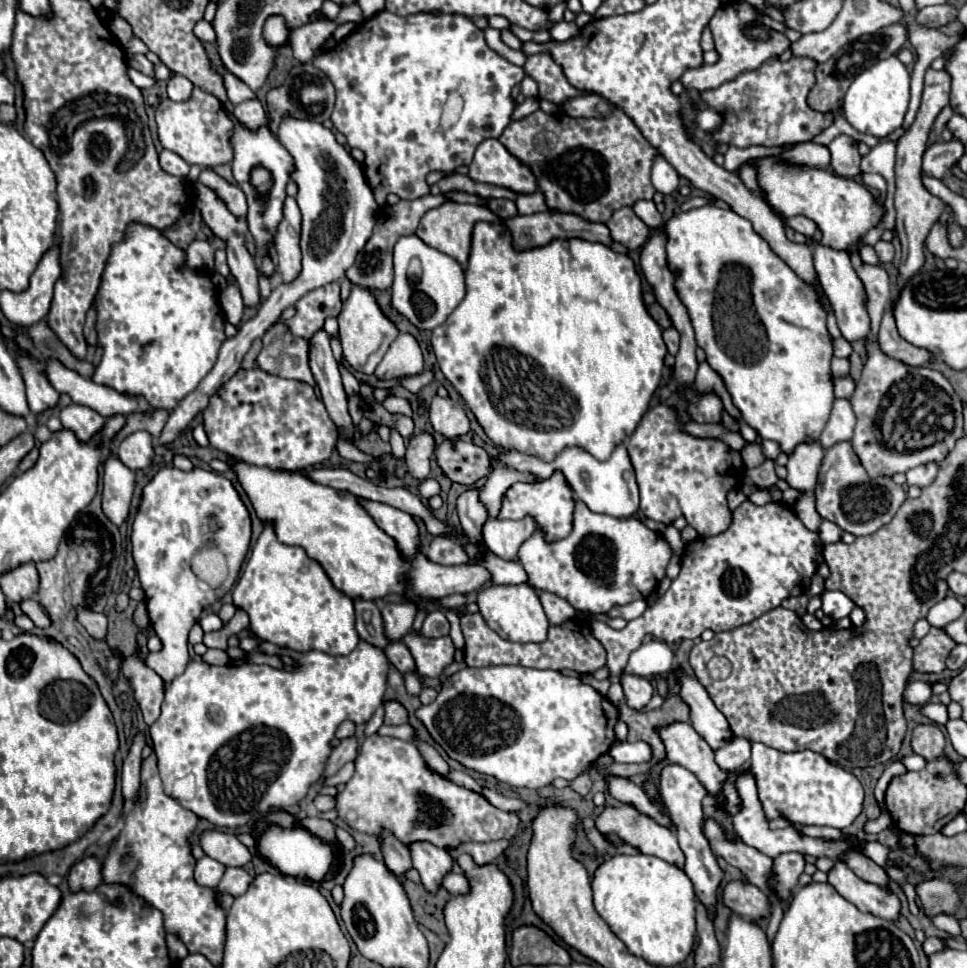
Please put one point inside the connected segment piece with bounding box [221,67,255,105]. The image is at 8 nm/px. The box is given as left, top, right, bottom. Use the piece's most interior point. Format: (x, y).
(237, 91)

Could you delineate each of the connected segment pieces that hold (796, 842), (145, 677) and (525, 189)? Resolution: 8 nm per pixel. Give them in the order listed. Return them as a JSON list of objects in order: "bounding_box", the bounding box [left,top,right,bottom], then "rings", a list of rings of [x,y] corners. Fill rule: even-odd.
[{"bounding_box":[733,775,865,861],"rings":[[[741,775],[741,777],[737,779],[737,791],[739,791],[741,799],[743,799],[743,809],[741,809],[737,815],[733,815],[735,833],[737,833],[737,837],[739,837],[743,843],[747,843],[747,845],[759,849],[761,853],[765,853],[765,855],[769,855],[769,857],[777,857],[779,853],[785,853],[785,851],[797,851],[797,853],[803,853],[803,855],[829,857],[829,859],[835,861],[835,859],[839,859],[839,857],[845,855],[845,853],[861,851],[861,849],[863,849],[865,839],[861,839],[861,837],[851,839],[851,835],[841,837],[841,839],[819,839],[819,837],[803,835],[803,833],[797,829],[797,825],[789,825],[789,827],[785,827],[785,829],[771,831],[771,829],[769,829],[769,823],[767,823],[767,819],[765,819],[765,815],[763,815],[763,811],[761,811],[761,803],[759,803],[759,799],[757,799],[757,787],[755,787],[755,783],[753,783],[753,777],[751,777],[751,775]]]},{"bounding_box":[123,655,165,725],"rings":[[[131,655],[129,659],[123,661],[123,673],[133,687],[133,695],[141,707],[145,723],[153,725],[161,715],[161,703],[165,691],[161,677],[149,667],[145,667],[145,663],[139,661],[137,655]]]},{"bounding_box":[469,139,537,195],"rings":[[[485,139],[485,143],[477,147],[475,159],[469,165],[469,179],[507,187],[523,195],[537,191],[533,175],[529,175],[529,171],[525,171],[525,167],[521,167],[497,139]]]}]

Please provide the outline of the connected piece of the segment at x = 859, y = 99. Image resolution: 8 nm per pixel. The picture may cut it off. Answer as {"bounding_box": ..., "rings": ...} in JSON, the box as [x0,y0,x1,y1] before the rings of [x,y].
{"bounding_box":[843,55,911,137],"rings":[[[895,55],[875,63],[873,67],[857,75],[849,91],[845,93],[845,101],[843,101],[845,119],[861,133],[887,137],[891,131],[895,131],[903,123],[905,111],[909,105],[909,83],[911,83],[911,75],[907,67]]]}

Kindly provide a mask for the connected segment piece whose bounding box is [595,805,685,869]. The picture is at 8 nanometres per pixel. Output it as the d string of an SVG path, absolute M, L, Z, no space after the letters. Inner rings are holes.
M621 805L621 807L605 807L597 819L595 819L595 827L599 829L601 835L605 837L619 837L623 843L639 849L641 853L645 855L655 855L667 863L673 863L677 865L679 869L683 867L685 863L685 857L683 857L683 851L679 849L679 843L677 843L677 833L669 827L663 827L659 825L655 819L651 819L649 815L643 815L639 813L633 805Z

